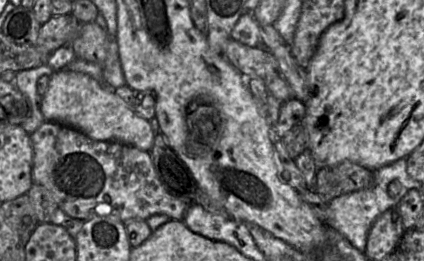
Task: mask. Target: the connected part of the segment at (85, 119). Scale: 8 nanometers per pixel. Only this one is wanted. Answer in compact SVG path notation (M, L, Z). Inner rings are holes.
M55 71L42 99L42 114L45 121L69 126L95 141L122 142L148 152L154 143L155 133L148 120L135 113L103 82L83 73Z

